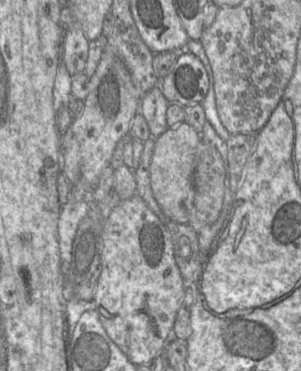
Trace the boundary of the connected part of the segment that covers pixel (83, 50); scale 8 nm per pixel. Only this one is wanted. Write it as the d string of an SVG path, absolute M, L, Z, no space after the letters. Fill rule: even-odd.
M74 20L73 25L66 28L62 43L62 63L71 77L85 72L89 43L83 30Z

